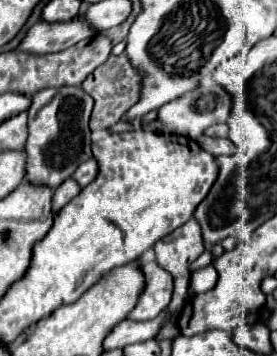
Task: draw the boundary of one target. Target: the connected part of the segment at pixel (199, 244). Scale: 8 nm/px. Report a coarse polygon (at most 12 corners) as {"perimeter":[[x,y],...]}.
{"perimeter":[[195,217],[155,243],[157,263],[175,277],[169,303],[189,299],[189,265],[203,251]]}

